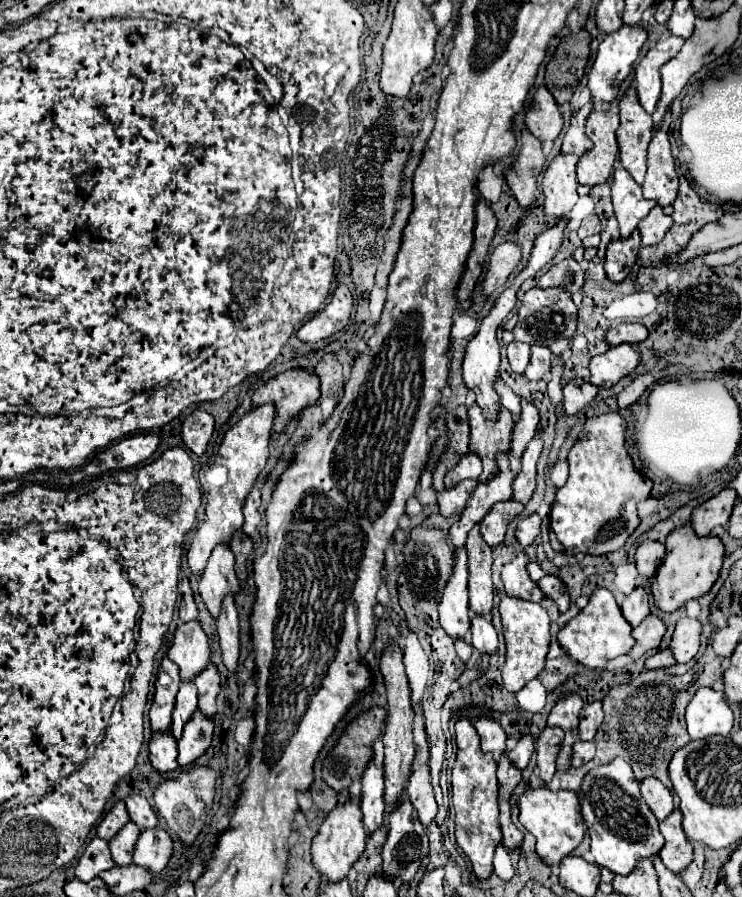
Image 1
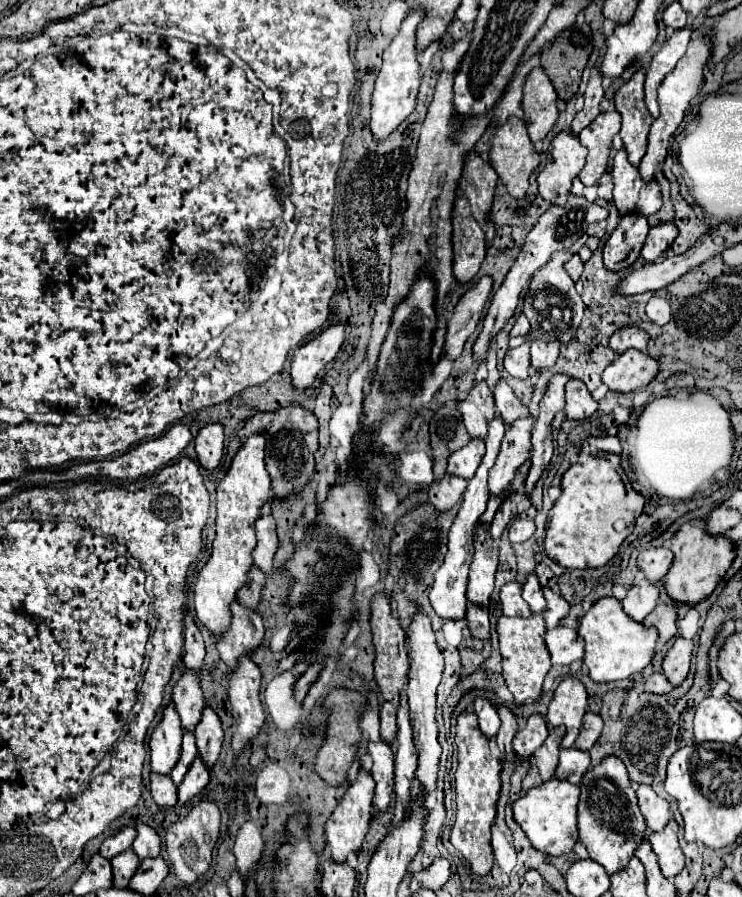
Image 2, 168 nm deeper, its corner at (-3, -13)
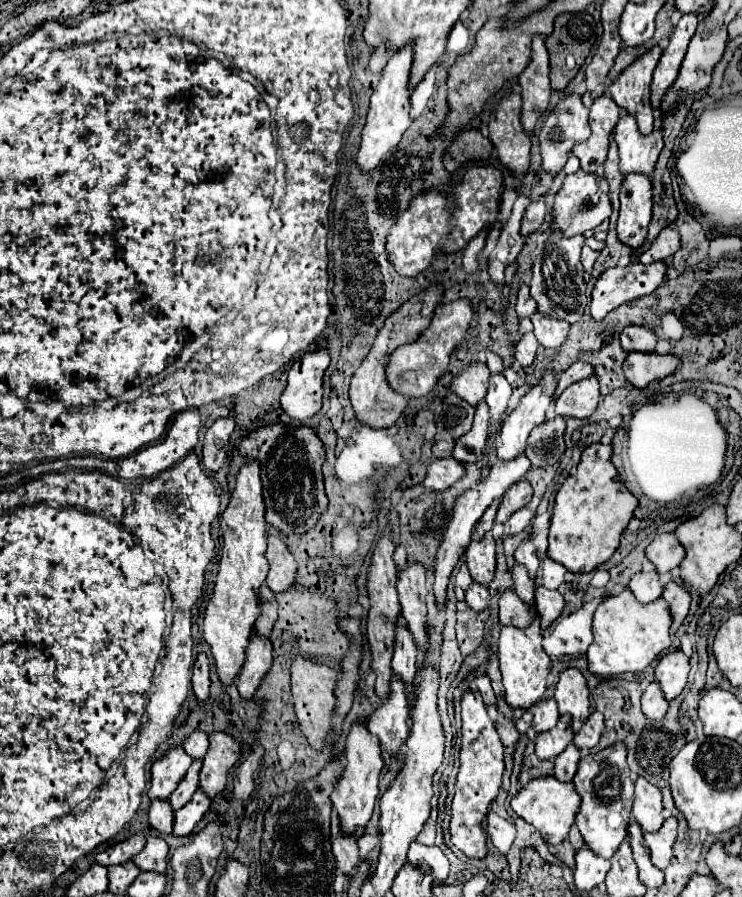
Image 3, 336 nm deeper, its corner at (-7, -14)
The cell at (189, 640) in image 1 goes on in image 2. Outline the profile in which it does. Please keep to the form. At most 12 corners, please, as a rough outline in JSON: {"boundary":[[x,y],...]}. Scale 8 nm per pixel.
{"boundary":[[185,669],[173,685],[183,729],[193,731],[205,707],[201,671]]}

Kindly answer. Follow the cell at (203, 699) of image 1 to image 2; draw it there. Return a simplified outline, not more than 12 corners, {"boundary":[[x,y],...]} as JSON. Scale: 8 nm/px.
{"boundary":[[205,705],[195,727],[197,749],[213,767],[223,743],[217,713]]}

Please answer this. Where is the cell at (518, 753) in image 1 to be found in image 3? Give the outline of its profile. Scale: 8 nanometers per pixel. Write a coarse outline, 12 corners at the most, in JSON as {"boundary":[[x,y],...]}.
{"boundary":[[541,698],[519,718],[521,734],[553,728],[559,720],[557,702]]}

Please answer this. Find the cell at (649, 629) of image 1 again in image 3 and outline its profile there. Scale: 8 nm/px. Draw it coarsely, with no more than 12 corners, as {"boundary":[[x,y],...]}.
{"boundary":[[665,584],[663,598],[671,606],[673,626],[679,626],[691,604],[687,586]]}

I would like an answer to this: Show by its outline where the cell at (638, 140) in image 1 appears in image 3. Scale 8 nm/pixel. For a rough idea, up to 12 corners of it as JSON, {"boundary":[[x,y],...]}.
{"boundary":[[649,48],[607,88],[639,130],[653,130],[649,86],[659,56]]}

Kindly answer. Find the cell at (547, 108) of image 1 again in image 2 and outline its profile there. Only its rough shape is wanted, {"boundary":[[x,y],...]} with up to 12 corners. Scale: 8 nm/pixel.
{"boundary":[[535,67],[523,87],[531,141],[553,131],[557,93]]}

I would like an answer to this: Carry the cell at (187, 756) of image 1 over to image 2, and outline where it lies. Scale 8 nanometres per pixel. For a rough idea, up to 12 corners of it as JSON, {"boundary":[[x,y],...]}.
{"boundary":[[203,759],[189,765],[179,789],[179,803],[189,801],[209,781]]}

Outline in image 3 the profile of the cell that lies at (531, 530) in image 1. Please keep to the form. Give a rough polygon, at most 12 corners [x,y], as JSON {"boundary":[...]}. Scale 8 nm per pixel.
{"boundary":[[517,510],[503,524],[505,534],[519,534],[531,524],[535,512]]}

